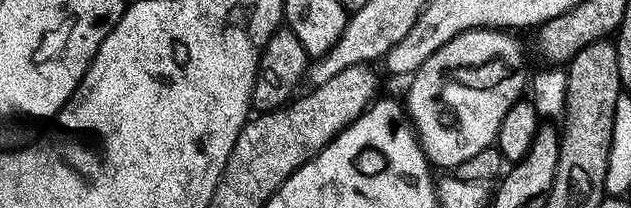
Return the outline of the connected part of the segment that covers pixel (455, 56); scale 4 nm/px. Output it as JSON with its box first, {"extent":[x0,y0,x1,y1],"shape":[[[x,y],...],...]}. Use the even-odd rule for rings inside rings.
{"extent":[403,28,527,170],"shape":[[[504,28],[468,29],[443,43],[412,74],[403,105],[422,151],[434,166],[452,170],[496,142],[503,115],[527,89],[525,49],[517,37]]]}

